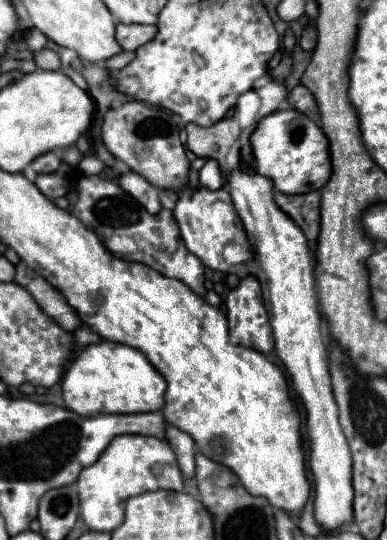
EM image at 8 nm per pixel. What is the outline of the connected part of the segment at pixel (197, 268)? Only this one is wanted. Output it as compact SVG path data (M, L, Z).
M78 176L76 186L78 186L78 202L74 206L74 216L80 218L86 228L94 230L100 240L106 240L112 234L132 236L138 244L138 252L132 254L130 260L142 262L168 278L182 280L192 292L196 292L198 296L206 296L204 264L192 252L188 252L172 210L162 208L160 216L150 216L146 208L138 204L122 188L118 188L114 180L102 180L100 176Z

